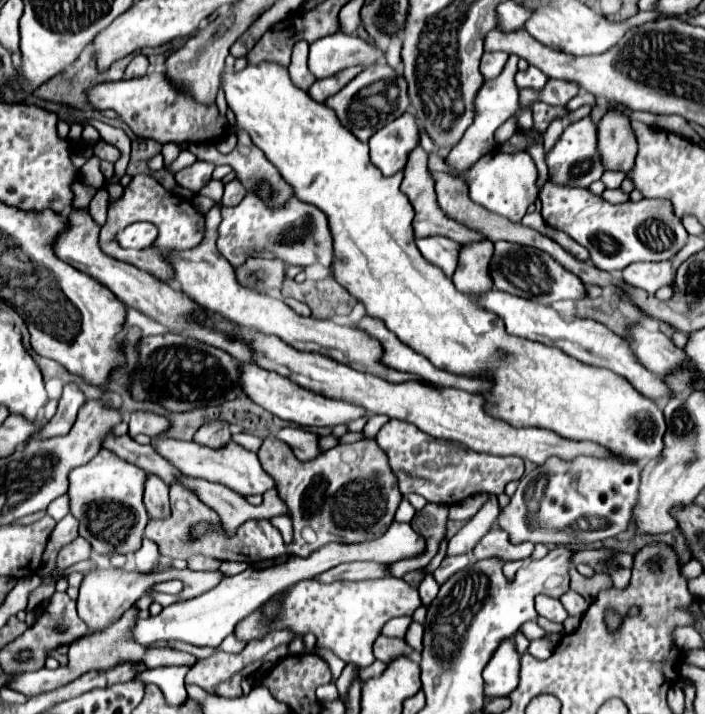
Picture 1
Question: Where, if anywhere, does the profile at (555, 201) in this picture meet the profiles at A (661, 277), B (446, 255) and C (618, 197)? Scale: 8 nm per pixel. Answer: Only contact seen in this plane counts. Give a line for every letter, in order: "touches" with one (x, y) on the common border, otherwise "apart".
A: touches (644, 261)
B: apart
C: touches (611, 202)

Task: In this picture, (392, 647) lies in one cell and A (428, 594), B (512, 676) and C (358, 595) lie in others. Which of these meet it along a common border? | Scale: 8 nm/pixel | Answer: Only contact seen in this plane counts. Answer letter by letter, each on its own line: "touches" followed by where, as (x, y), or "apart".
A: apart
B: apart
C: touches (372, 646)

